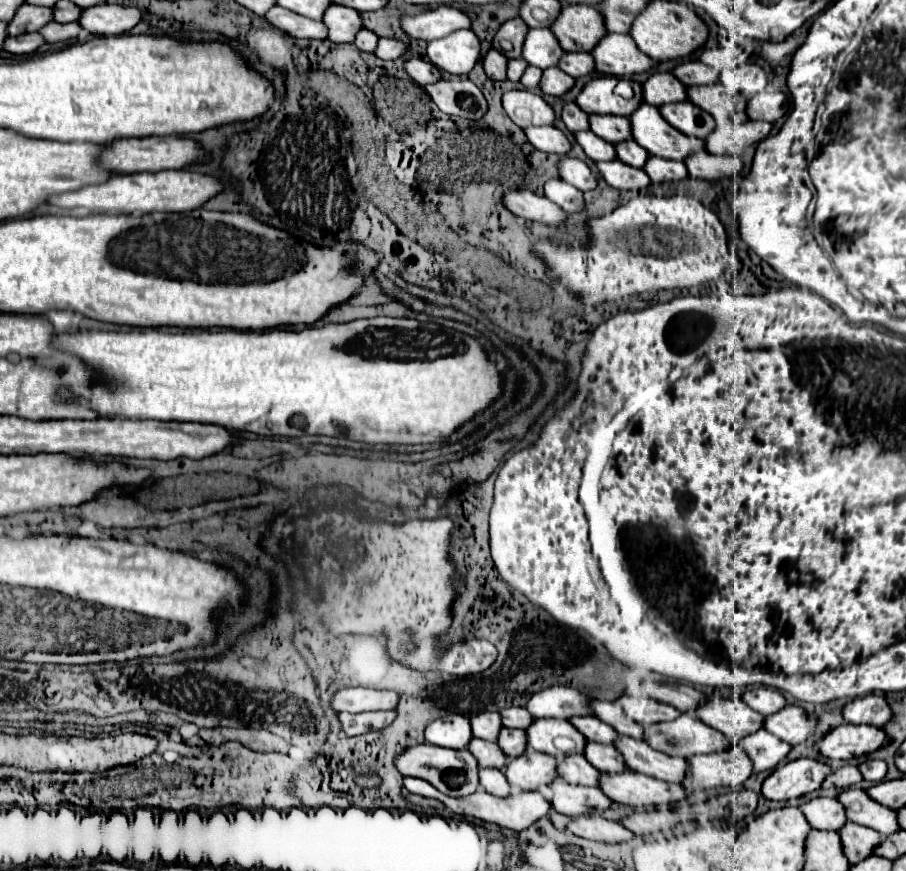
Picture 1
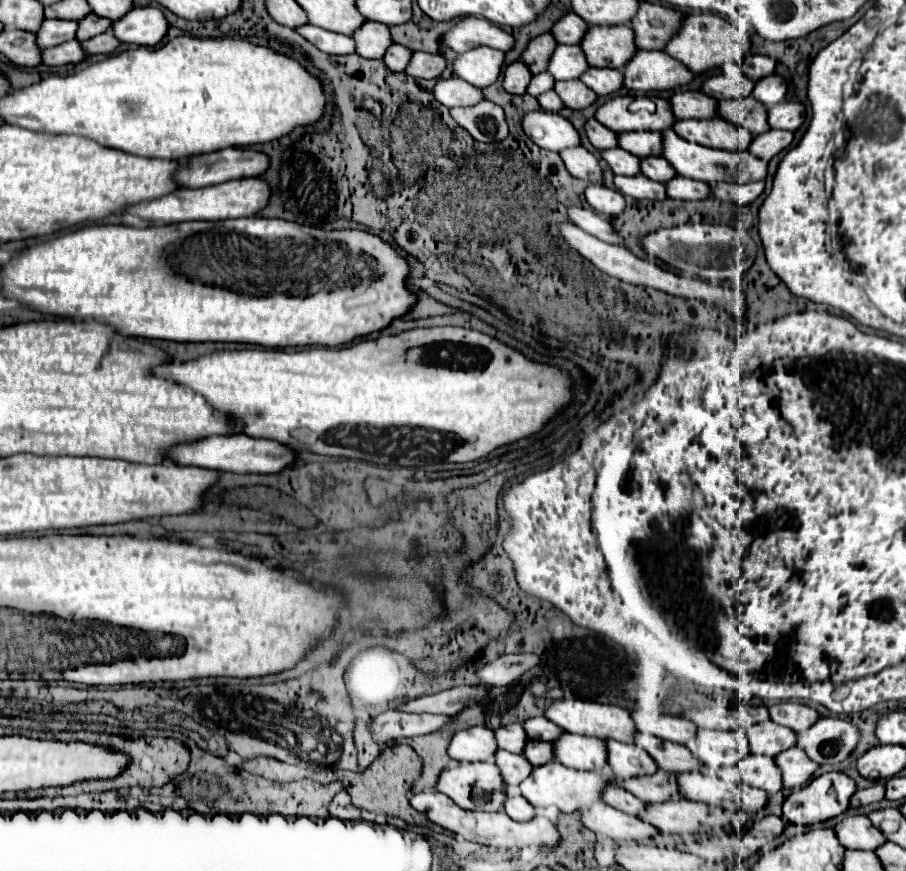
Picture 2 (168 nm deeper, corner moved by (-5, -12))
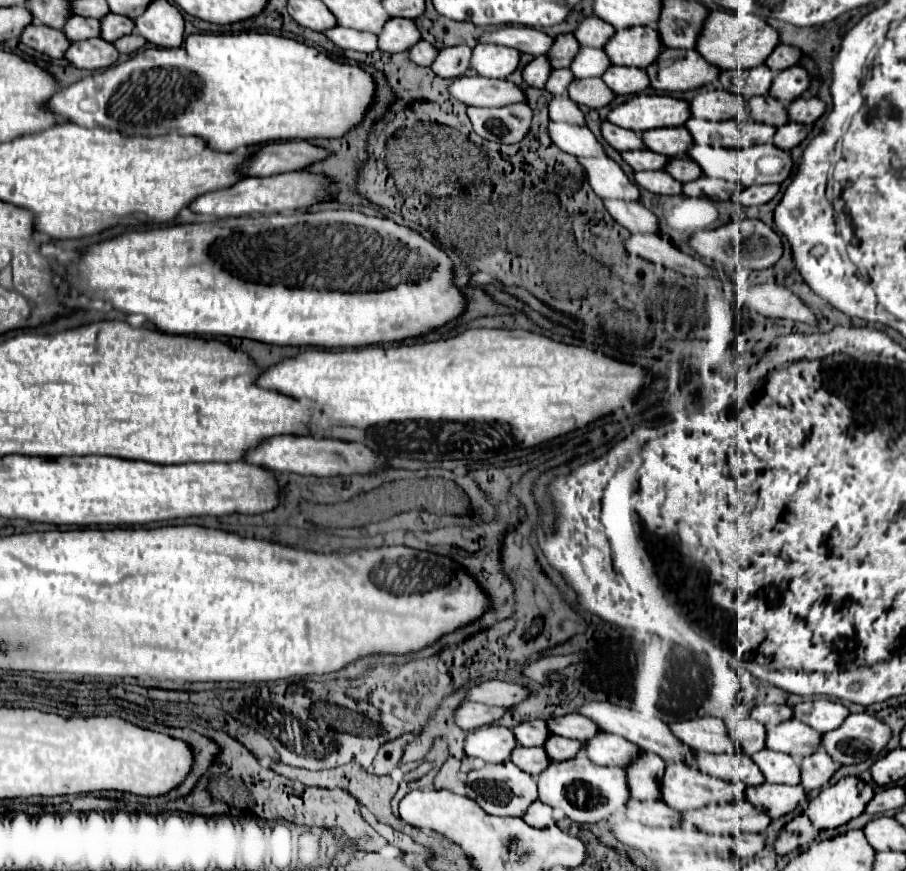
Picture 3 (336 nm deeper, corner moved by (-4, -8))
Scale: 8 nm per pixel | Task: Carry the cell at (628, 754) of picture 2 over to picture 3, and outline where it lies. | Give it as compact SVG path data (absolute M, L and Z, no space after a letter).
M640 750L626 766L626 784L632 798L638 800L660 800L656 796L660 776L664 774L664 760L654 752Z

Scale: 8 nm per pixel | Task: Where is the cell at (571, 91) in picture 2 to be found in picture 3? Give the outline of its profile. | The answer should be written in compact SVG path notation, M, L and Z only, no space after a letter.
M582 78L570 82L568 96L576 104L584 104L588 108L602 108L614 98L614 92L600 78Z

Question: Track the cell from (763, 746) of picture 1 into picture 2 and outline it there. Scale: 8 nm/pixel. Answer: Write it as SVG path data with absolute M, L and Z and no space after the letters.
M797 746L781 752L775 760L783 772L785 788L791 788L791 790L805 786L813 778L813 774L819 770L819 764L809 760L809 756L805 756L803 748L797 748Z

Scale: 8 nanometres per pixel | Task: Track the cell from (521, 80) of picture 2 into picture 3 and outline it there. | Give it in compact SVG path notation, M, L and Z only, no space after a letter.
M536 56L524 70L522 70L522 78L528 86L534 88L544 88L544 80L548 80L548 72L552 68L548 68L548 60L544 60L544 56Z

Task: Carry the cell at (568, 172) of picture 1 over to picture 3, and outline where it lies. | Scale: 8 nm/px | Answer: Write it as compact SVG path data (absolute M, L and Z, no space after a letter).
M604 198L604 208L608 210L608 214L622 224L624 228L628 228L630 232L652 232L652 234L660 234L658 232L658 218L644 208L640 202L630 202L630 200L612 200L612 198Z

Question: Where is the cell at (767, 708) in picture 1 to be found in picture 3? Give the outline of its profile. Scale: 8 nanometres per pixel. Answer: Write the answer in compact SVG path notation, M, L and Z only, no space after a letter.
M808 700L794 706L794 718L802 720L818 732L826 732L840 726L844 722L844 716L848 714L850 712L846 706L832 700Z

